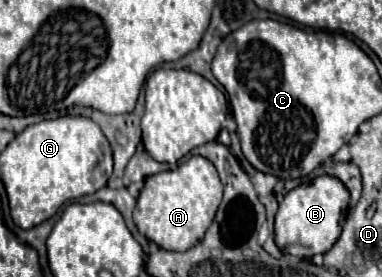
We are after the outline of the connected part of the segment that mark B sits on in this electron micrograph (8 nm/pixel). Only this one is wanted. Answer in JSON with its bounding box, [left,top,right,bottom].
[276,175,350,257]

